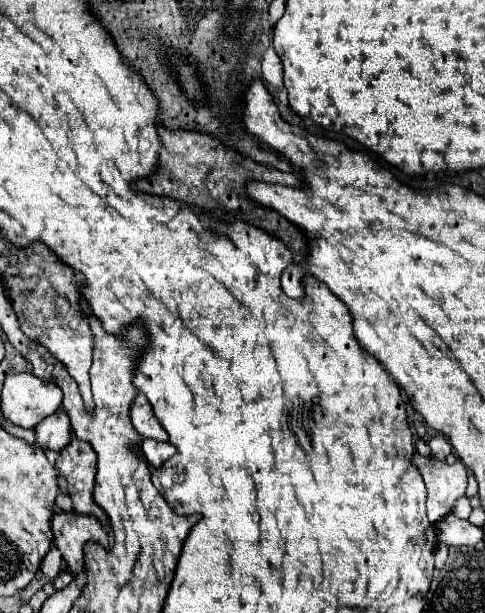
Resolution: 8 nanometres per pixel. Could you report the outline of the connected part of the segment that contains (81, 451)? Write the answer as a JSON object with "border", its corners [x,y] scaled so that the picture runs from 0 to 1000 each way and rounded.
{"border":[[[151,711],[146,721],[122,737],[118,767],[142,786],[142,809],[155,835],[196,842],[212,858],[225,855],[221,838],[192,816],[192,783],[200,772],[200,742],[181,721]]]}

